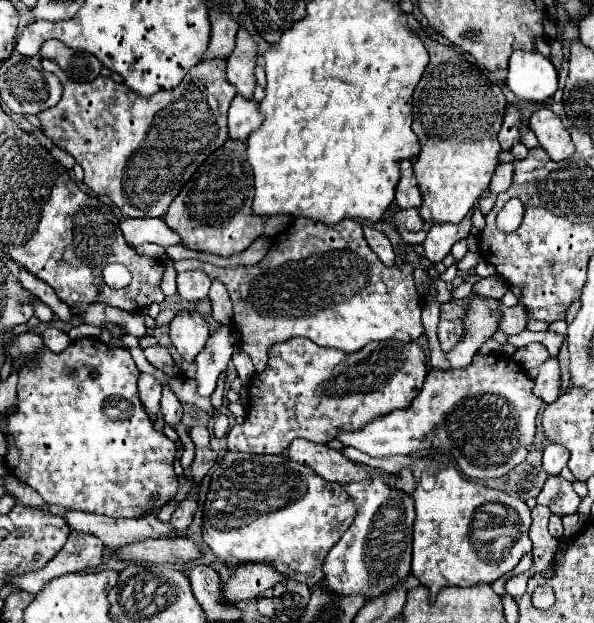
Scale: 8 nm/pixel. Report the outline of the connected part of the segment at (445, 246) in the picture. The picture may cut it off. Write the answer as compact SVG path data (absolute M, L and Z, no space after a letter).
M474 205L470 209L470 215L464 217L460 223L436 223L428 229L426 241L424 241L424 251L426 251L426 259L430 263L438 263L442 261L452 245L464 237L468 237L470 227L472 227L472 213L478 209L478 205Z

